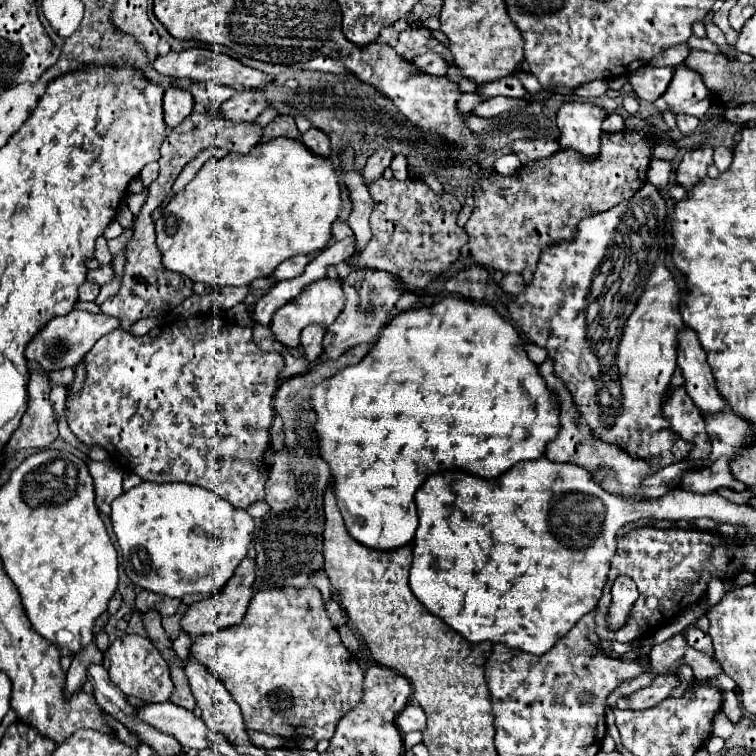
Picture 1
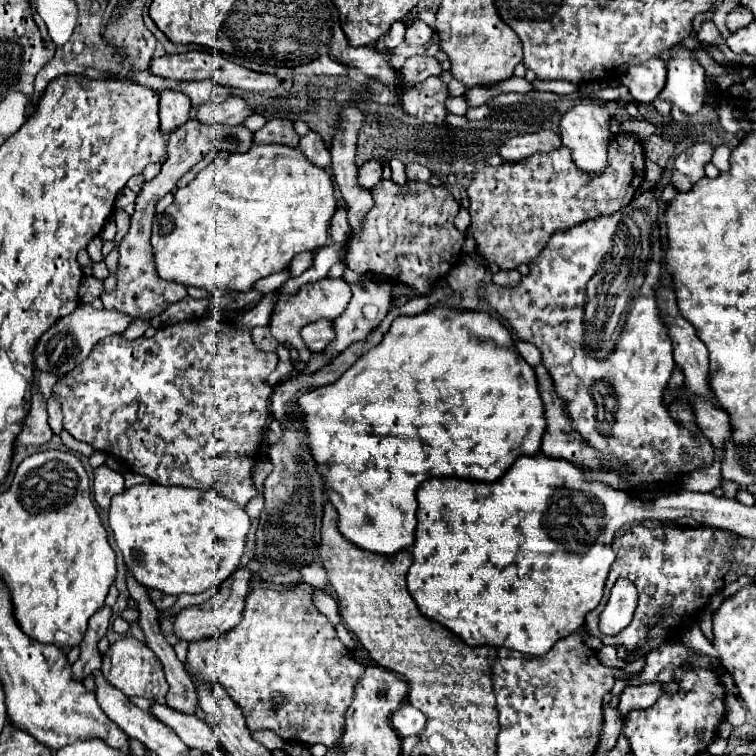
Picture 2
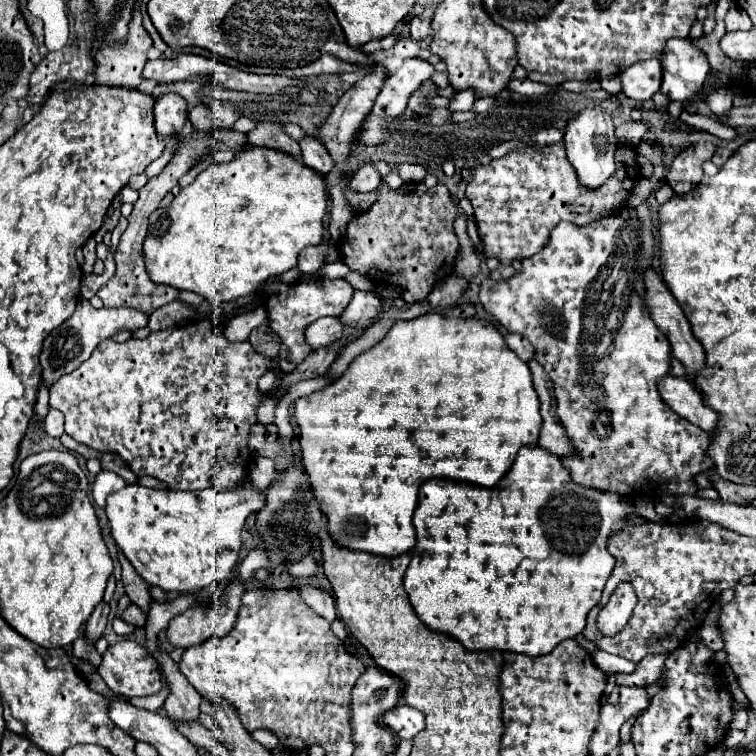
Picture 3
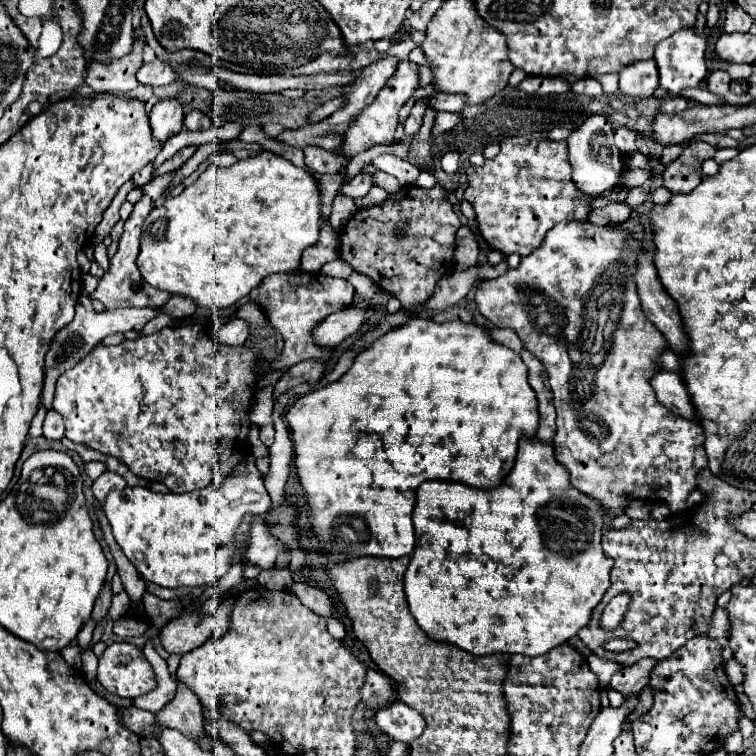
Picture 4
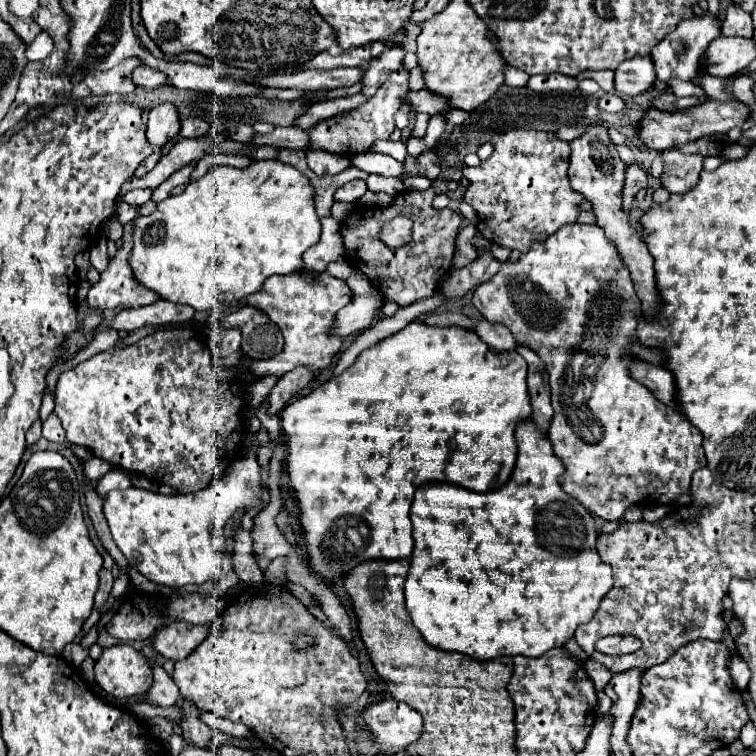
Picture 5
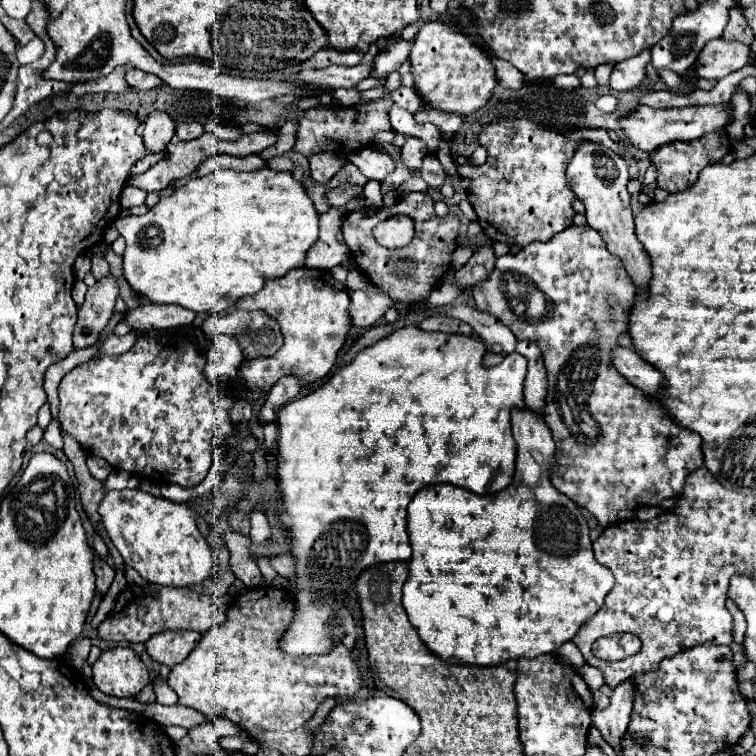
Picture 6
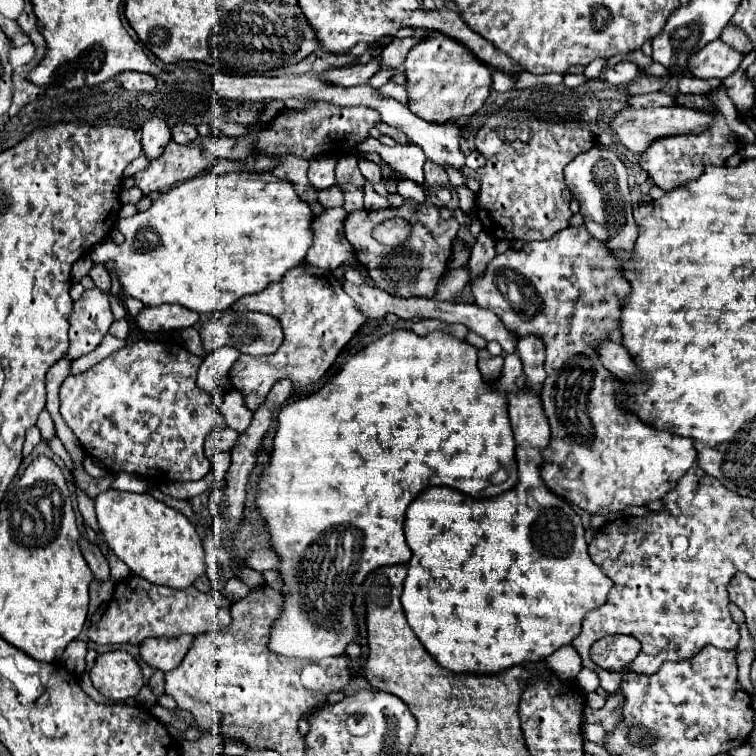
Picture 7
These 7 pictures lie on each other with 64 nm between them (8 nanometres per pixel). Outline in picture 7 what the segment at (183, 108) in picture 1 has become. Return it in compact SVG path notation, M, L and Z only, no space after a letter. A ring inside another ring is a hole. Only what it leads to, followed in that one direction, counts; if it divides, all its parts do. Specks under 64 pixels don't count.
M160 118L148 120L148 122L142 126L142 140L140 140L144 156L146 156L148 160L158 158L158 156L164 152L166 144L170 142L170 138L172 138L172 136L170 136L170 128L168 128L168 124L166 124L164 120L160 120Z

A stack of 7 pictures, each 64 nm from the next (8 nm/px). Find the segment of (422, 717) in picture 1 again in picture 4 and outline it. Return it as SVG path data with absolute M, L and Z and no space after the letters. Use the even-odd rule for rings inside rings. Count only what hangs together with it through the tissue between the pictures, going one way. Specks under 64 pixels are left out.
M392 702L388 708L384 706L376 710L374 722L382 734L386 734L392 740L406 742L406 744L418 738L426 728L424 718L414 708L402 702Z

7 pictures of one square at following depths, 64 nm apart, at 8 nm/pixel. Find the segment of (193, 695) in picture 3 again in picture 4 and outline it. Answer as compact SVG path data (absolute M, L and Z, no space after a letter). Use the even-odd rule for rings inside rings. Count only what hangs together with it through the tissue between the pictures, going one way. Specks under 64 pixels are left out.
M178 682L178 692L160 712L156 712L156 724L160 728L176 728L190 740L202 740L206 736L202 704L192 692Z

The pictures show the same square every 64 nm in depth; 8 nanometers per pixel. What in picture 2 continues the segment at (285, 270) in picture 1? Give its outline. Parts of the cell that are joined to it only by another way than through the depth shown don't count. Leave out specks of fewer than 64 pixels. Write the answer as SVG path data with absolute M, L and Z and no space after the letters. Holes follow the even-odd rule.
M302 252L300 256L294 256L288 270L292 272L292 276L300 276L304 270L308 270L312 266L312 262L314 262L314 252Z

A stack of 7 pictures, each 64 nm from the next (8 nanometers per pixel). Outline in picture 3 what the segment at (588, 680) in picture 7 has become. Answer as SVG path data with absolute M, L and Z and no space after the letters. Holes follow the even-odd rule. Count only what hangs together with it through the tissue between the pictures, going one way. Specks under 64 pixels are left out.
M596 650L592 654L592 662L596 664L596 668L604 670L606 674L616 674L616 672L626 672L630 674L634 670L634 662L626 660L626 658L620 658L620 656L614 656L614 654L608 654L608 652L602 652L602 650Z

